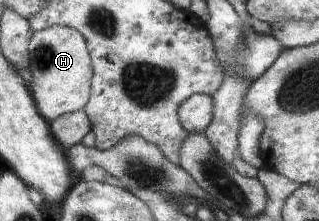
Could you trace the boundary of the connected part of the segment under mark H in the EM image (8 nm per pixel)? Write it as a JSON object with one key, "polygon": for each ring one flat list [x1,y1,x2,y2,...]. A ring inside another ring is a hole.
{"polygon":[[55,25,32,34,28,44,28,80,37,110,49,122,65,113,83,110,91,100,92,78,94,76,91,52,87,40,73,27]]}

